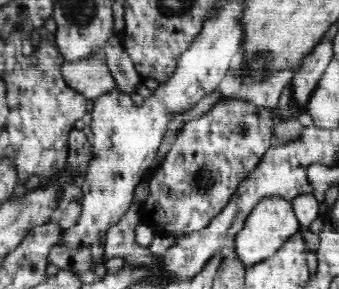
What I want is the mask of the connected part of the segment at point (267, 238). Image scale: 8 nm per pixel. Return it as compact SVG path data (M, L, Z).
M279 196L263 198L251 210L243 229L235 236L233 250L245 267L251 267L251 265L271 257L278 249L282 248L282 245L291 236L294 236L301 229L303 227L295 215L293 202Z

